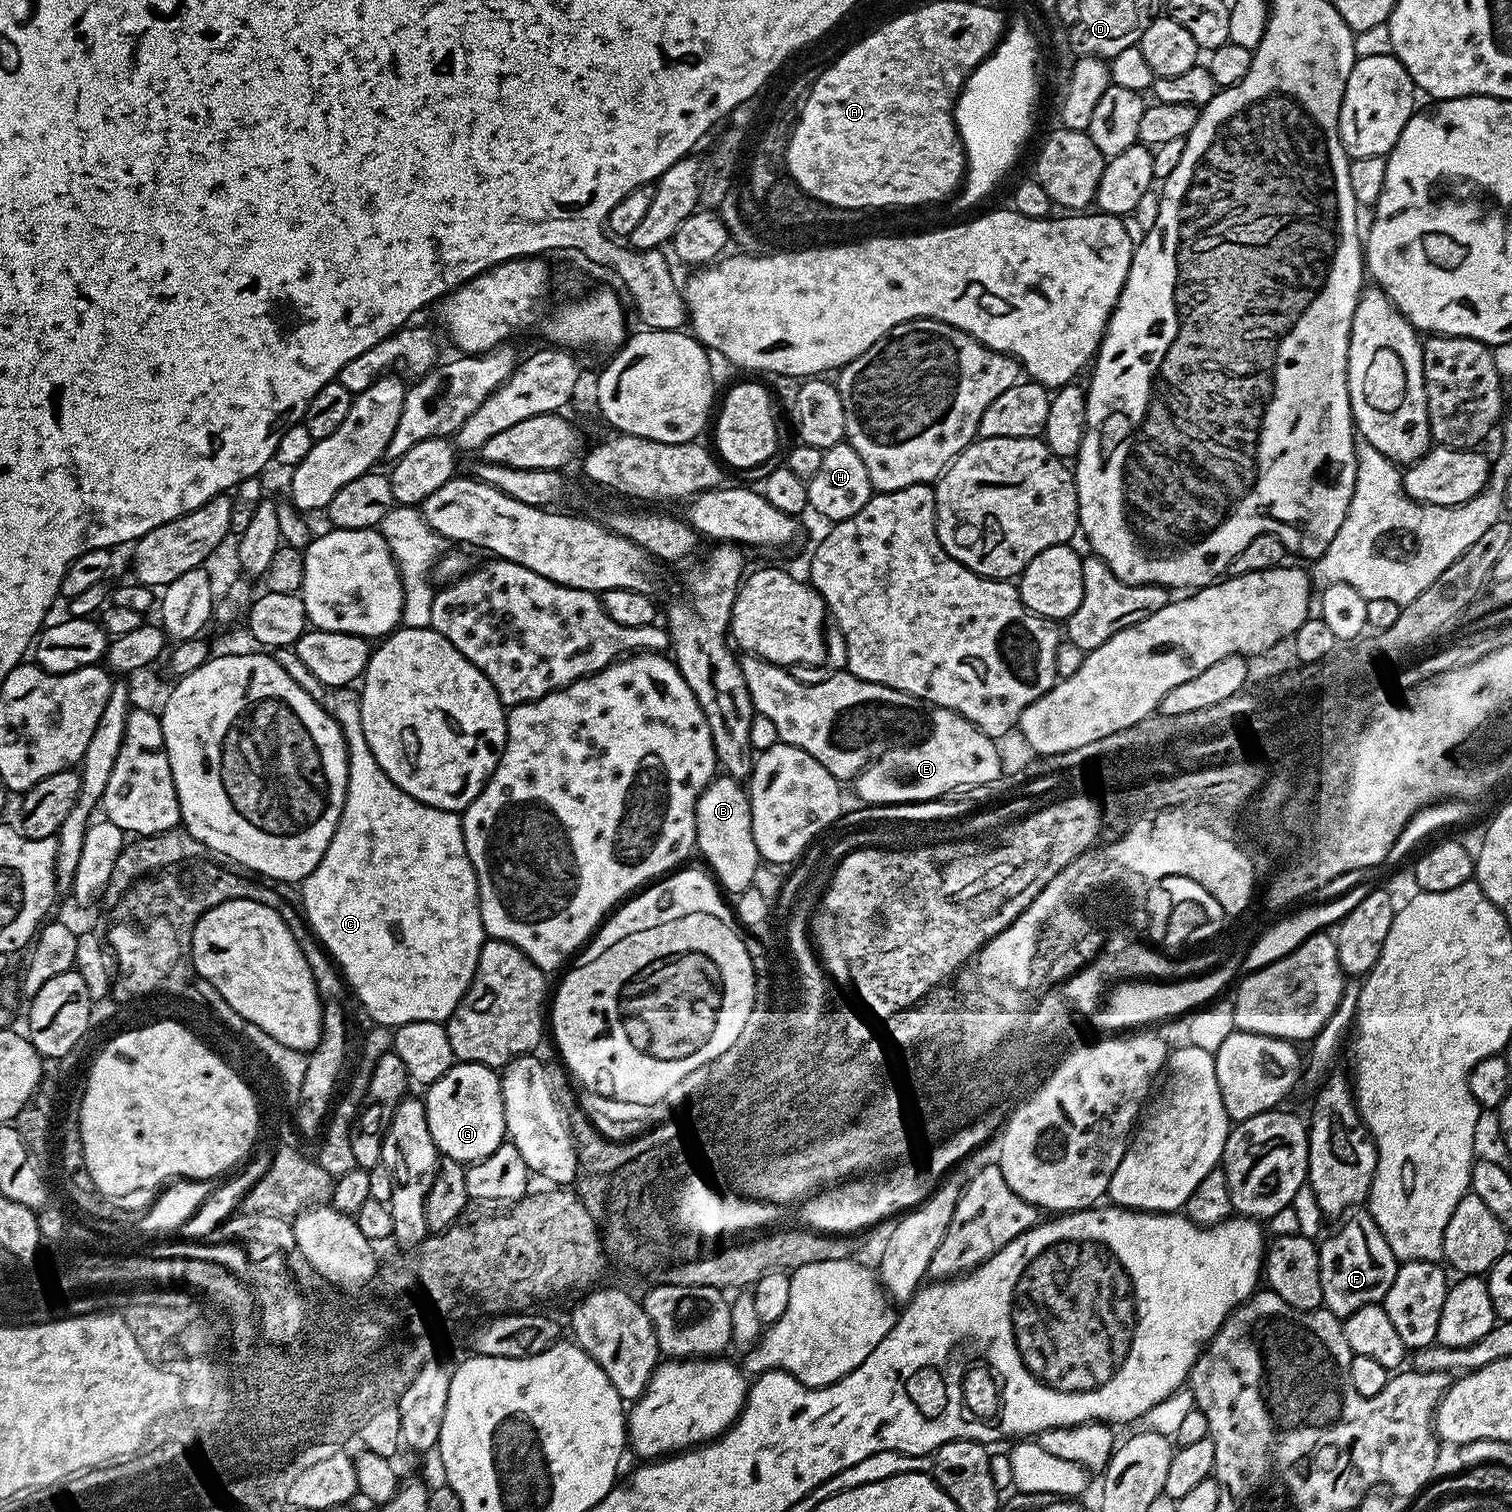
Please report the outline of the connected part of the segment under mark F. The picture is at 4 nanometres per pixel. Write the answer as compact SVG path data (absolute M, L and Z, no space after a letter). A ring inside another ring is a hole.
M1353 1211L1339 1224L1340 1229L1330 1233L1324 1241L1321 1239L1318 1247L1323 1307L1343 1318L1354 1314L1354 1310L1362 1310L1362 1306L1384 1301L1390 1286L1394 1286L1398 1261L1394 1250L1390 1250L1390 1242L1386 1242L1386 1234L1378 1230L1378 1222L1374 1222L1371 1212Z

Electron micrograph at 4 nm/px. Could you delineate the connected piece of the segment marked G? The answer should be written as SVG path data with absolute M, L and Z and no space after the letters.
M453 1063L452 1069L427 1085L426 1114L436 1149L447 1159L475 1162L494 1154L506 1140L506 1118L500 1078L484 1064Z

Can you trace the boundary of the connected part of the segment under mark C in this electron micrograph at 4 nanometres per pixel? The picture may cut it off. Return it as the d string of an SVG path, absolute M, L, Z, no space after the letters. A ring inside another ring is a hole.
M352 686L338 688L334 692L334 700L335 696L334 715L348 747L348 793L340 821L334 830L334 838L330 838L330 846L326 846L326 854L322 854L318 866L302 881L303 919L306 921L311 935L319 941L324 952L338 965L347 987L349 984L356 991L361 1006L373 1016L372 1020L377 1025L399 1026L410 1022L447 1021L458 1006L458 1002L464 997L466 989L472 984L478 954L486 939L484 923L480 917L480 891L476 885L476 871L466 850L461 813L447 812L441 808L418 802L410 794L406 794L406 790L402 790L396 785L382 770L382 766L378 766L378 762L366 742L366 734L362 730L359 691Z

